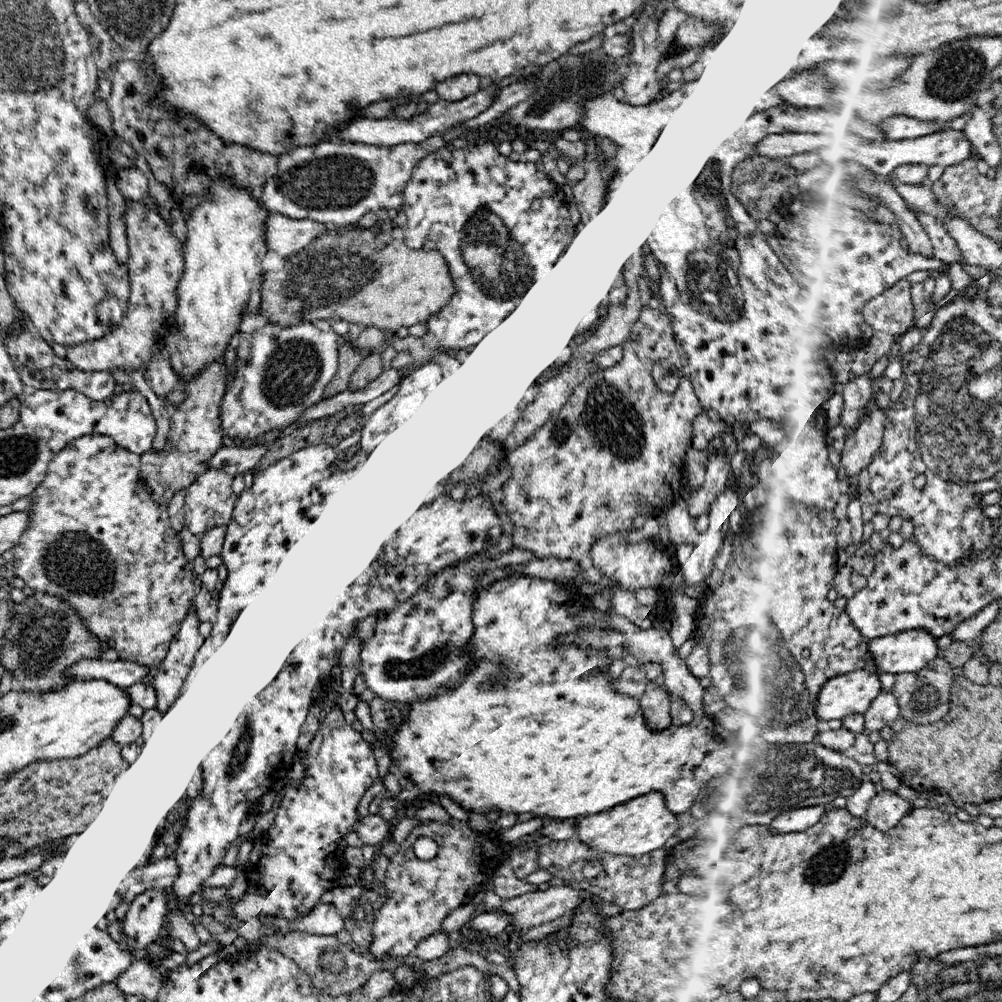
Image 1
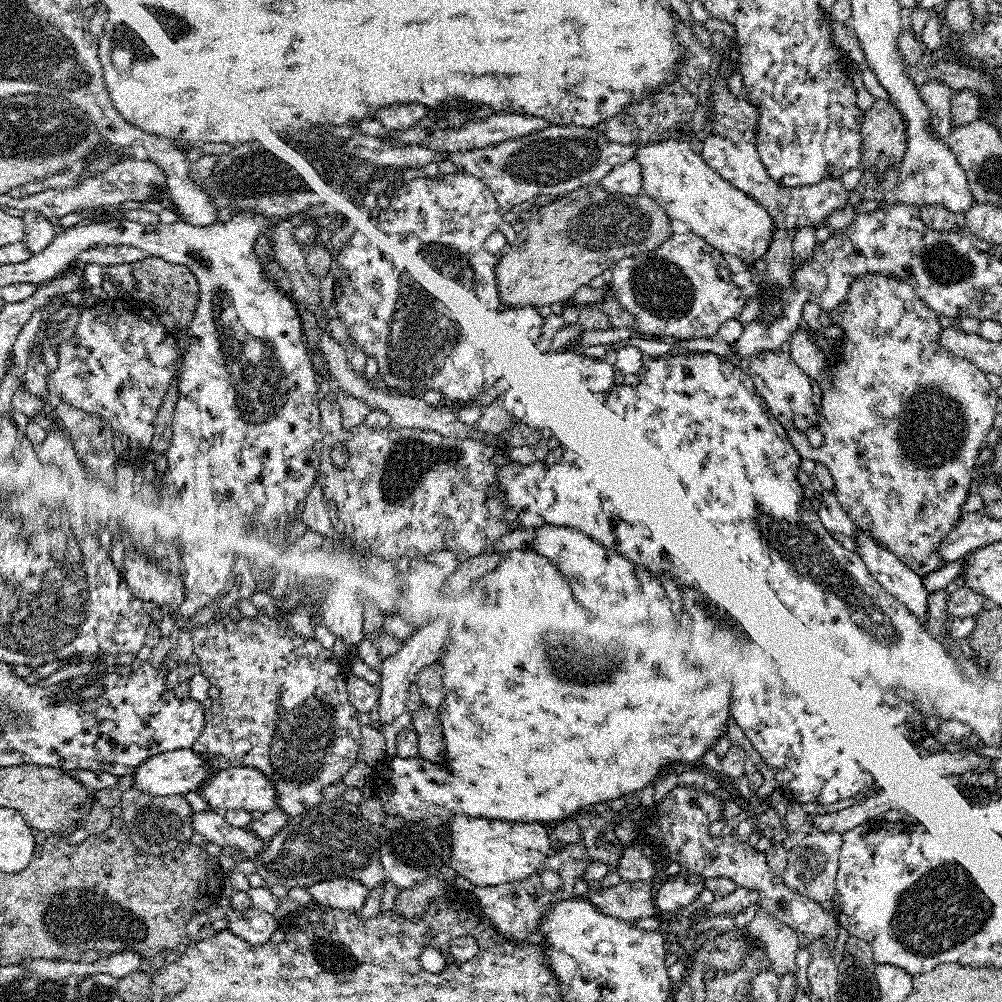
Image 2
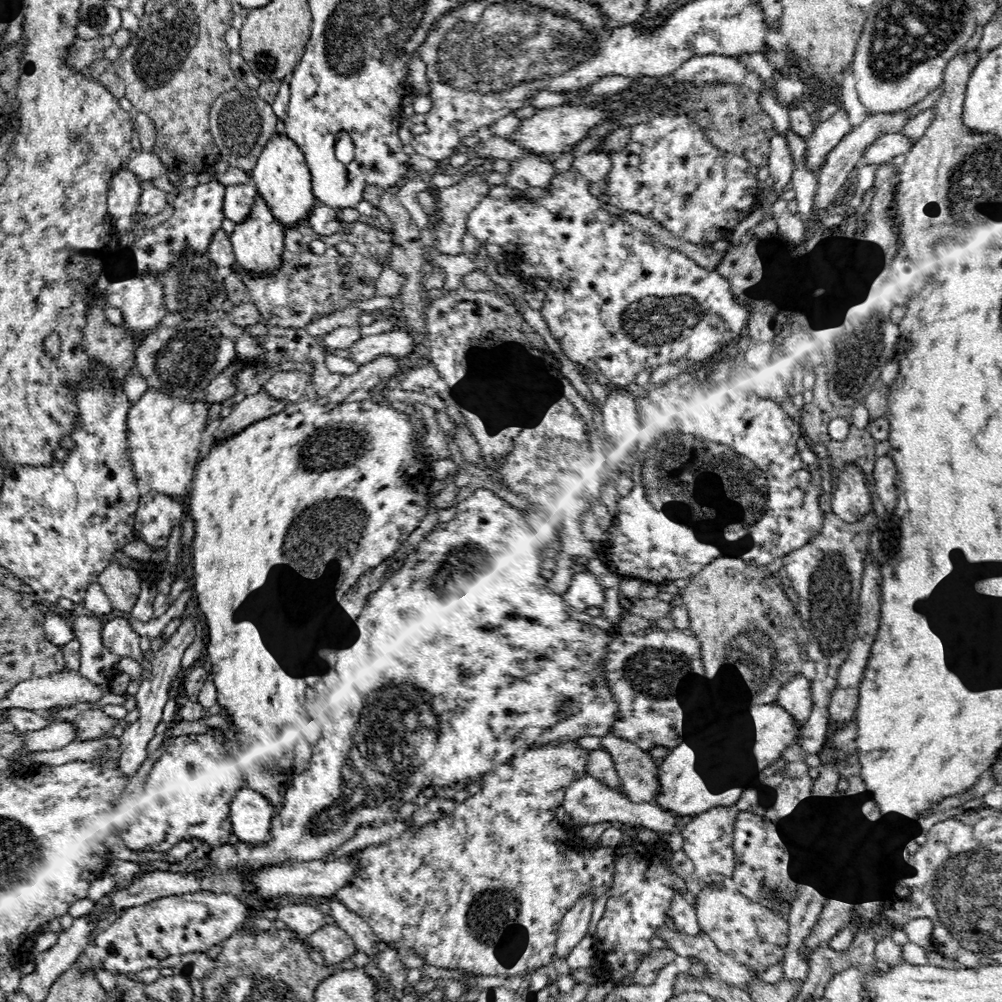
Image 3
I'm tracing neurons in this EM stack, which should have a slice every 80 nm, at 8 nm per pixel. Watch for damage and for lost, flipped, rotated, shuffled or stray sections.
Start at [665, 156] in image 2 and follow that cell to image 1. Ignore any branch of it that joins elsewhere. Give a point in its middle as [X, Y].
[226, 240]

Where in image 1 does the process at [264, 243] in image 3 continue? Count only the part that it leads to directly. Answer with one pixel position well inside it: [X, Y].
[846, 694]

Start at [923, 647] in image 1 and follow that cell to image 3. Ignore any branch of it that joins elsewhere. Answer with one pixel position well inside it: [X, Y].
[281, 178]

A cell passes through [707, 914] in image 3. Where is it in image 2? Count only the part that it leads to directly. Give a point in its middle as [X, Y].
[884, 138]

